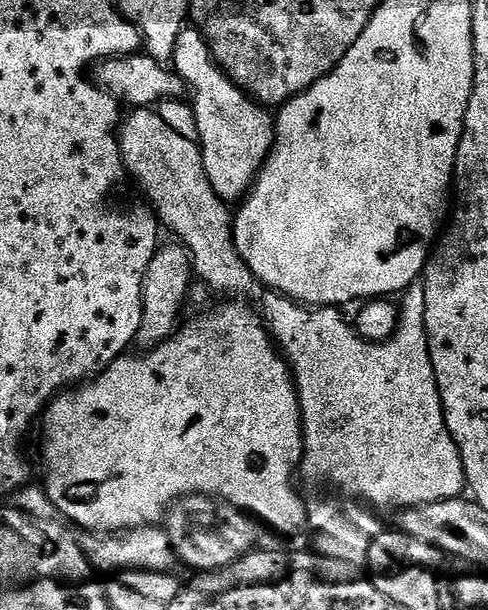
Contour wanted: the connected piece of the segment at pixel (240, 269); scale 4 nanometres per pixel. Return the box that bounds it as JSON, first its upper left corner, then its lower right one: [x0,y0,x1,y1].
[117,109,467,509]

